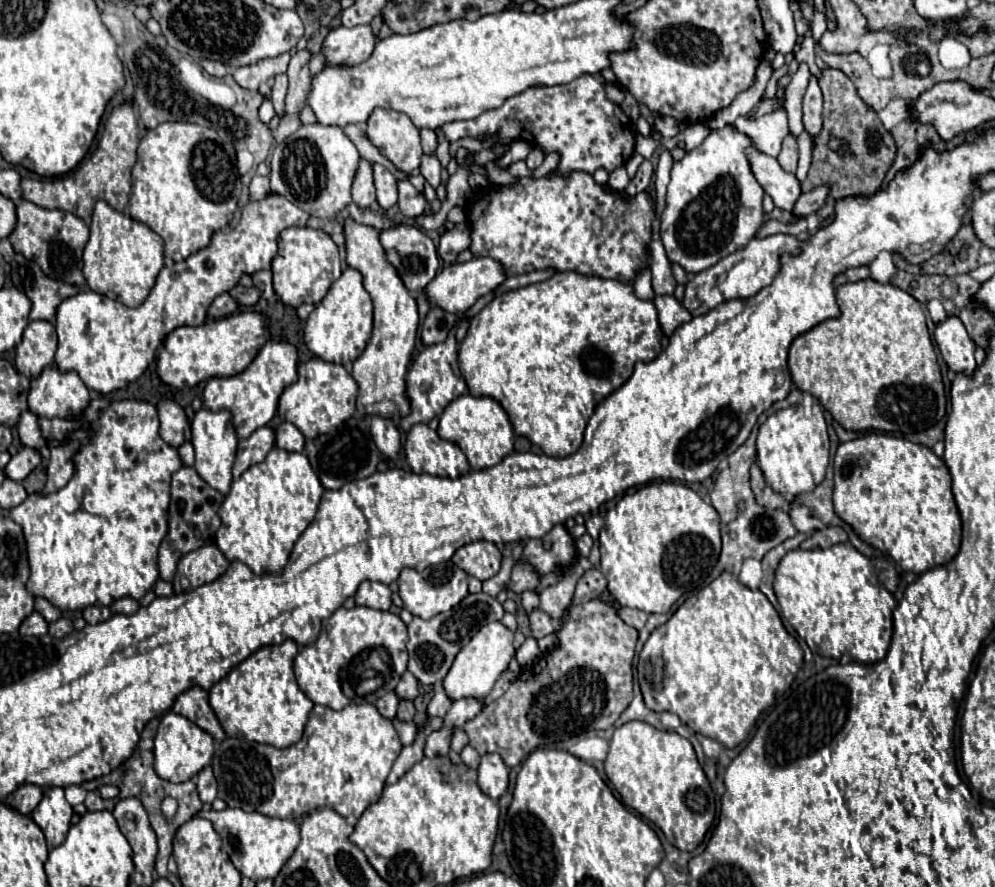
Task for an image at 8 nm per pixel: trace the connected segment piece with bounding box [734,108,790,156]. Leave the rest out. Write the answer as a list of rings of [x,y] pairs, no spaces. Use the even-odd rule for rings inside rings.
[[[784,108],[776,110],[774,114],[766,114],[766,116],[760,116],[756,120],[750,120],[750,118],[738,118],[734,122],[734,128],[744,132],[746,136],[752,138],[754,146],[768,154],[768,156],[778,156],[780,152],[780,146],[782,146],[782,140],[790,134],[788,130],[788,114]]]

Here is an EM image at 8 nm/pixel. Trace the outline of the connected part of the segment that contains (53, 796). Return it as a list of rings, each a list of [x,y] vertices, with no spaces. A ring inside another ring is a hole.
[[[50,788],[32,812],[32,820],[42,828],[50,848],[60,846],[64,842],[70,830],[72,816],[72,806],[66,802],[62,788]]]

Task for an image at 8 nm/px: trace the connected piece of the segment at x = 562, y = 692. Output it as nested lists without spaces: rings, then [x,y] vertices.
[[[597,598],[586,604],[570,606],[566,622],[548,618],[548,614],[541,609],[532,611],[528,619],[534,638],[544,638],[556,632],[558,646],[546,656],[542,656],[536,666],[522,670],[522,674],[512,682],[504,696],[490,702],[484,712],[480,712],[474,720],[462,726],[462,730],[468,734],[470,746],[478,750],[478,754],[498,752],[510,768],[520,764],[534,748],[544,748],[568,740],[586,730],[610,728],[633,699],[633,660],[638,632],[618,618],[616,606]]]

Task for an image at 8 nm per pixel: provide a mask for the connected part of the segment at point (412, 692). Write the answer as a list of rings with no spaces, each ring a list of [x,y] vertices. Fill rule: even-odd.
[[[406,670],[406,674],[402,674],[402,678],[396,686],[396,694],[398,694],[398,698],[404,698],[404,700],[414,700],[418,696],[418,680],[414,678],[414,674],[410,674],[410,670]]]

